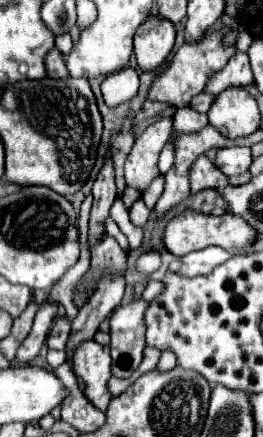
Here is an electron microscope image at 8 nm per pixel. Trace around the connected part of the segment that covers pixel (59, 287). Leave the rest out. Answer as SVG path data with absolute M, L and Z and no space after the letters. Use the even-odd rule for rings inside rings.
M88 195L82 203L80 209L80 219L78 219L78 229L80 229L80 259L78 263L68 269L68 273L52 287L50 295L46 297L48 303L62 303L66 309L66 315L74 317L78 309L72 305L72 287L82 279L82 275L90 267L90 247L88 247L88 219L90 219L90 207L92 207L92 195Z

